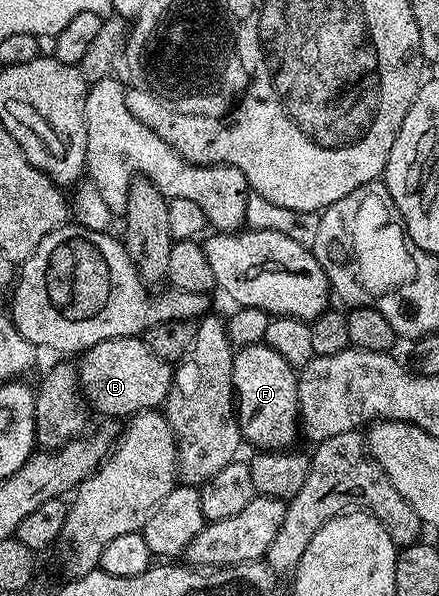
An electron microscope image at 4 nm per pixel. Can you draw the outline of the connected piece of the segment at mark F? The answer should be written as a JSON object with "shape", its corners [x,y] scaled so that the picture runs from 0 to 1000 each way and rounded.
{"shape":[[[588,577],[554,581],[531,597],[531,658],[549,733],[595,758],[649,758],[681,735],[677,691],[679,622],[626,584]]]}

